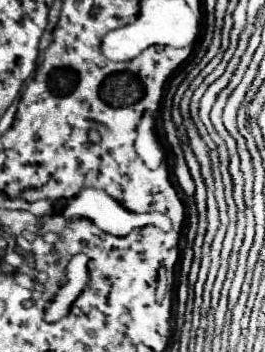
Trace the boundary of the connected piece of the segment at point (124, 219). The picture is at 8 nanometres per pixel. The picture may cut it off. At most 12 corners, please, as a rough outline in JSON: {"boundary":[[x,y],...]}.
{"boundary":[[84,187],[64,217],[86,217],[114,236],[155,225],[173,229],[159,212],[124,209],[102,189]]}

